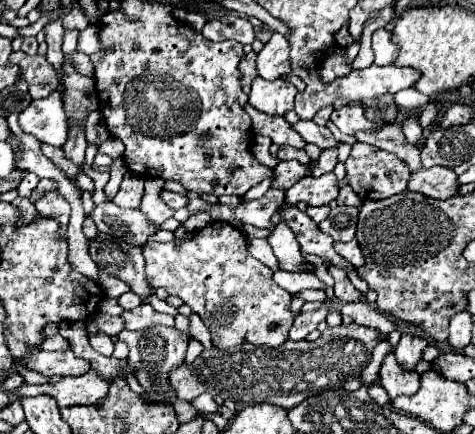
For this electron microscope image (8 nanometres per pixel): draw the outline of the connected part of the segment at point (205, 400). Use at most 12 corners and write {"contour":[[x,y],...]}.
{"contour":[[202,394],[194,400],[200,412],[218,412],[218,404],[210,394]]}

